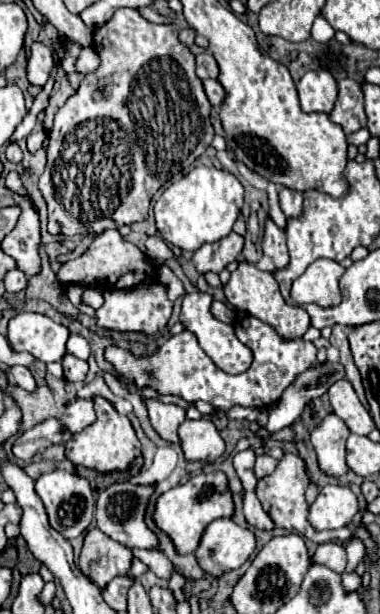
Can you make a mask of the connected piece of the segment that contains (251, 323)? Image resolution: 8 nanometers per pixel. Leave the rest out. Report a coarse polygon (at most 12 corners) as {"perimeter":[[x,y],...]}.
{"perimeter":[[251,315],[233,323],[253,351],[223,373],[189,331],[149,359],[107,347],[121,383],[185,401],[269,409],[317,347]]}

